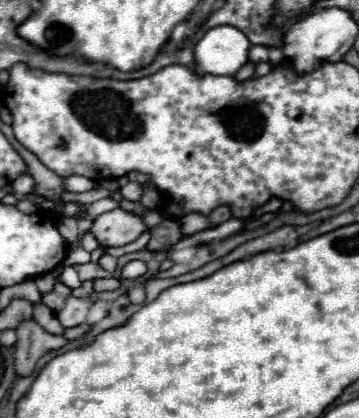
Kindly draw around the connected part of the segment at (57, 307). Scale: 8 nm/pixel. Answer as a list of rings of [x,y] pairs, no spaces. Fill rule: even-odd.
[[[57,281],[49,293],[41,293],[41,303],[47,305],[53,313],[59,313],[65,307],[65,301],[69,295],[71,295],[71,289]]]

